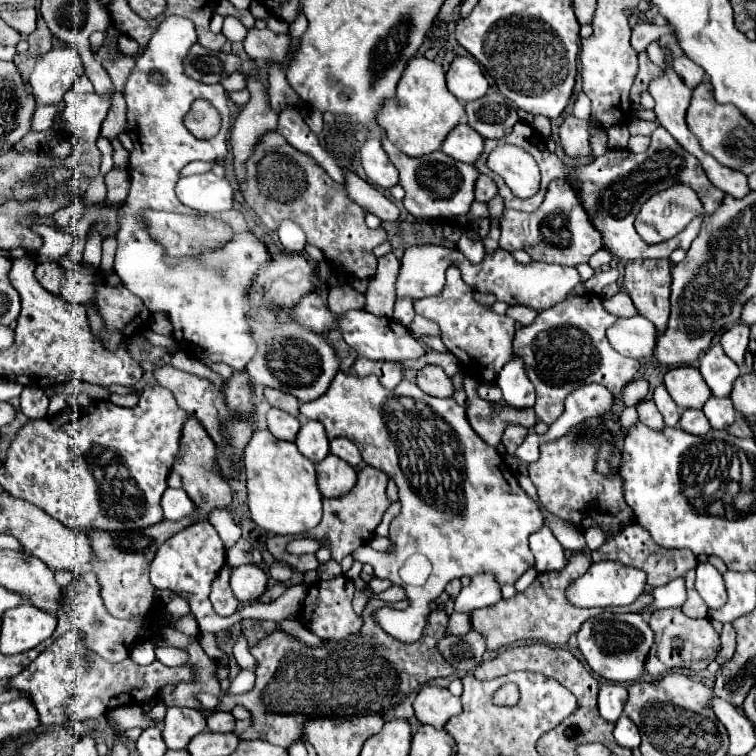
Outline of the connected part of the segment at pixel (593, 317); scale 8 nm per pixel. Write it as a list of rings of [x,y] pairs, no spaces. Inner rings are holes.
[[[580,295],[566,299],[554,309],[540,311],[536,321],[516,331],[514,351],[524,357],[526,373],[536,387],[536,415],[544,423],[554,423],[568,393],[586,383],[598,383],[618,395],[628,385],[640,363],[630,357],[622,357],[606,341],[606,329],[614,325],[616,317],[602,309],[602,301],[596,295]]]

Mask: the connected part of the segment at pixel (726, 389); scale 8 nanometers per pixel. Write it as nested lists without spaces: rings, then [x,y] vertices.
[[[714,345],[700,359],[700,373],[714,397],[730,397],[734,379],[740,375],[740,367],[722,353],[720,345]]]

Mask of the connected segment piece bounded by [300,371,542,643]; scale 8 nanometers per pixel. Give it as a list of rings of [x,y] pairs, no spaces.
[[[338,371],[328,391],[314,401],[302,403],[300,409],[306,419],[316,419],[326,427],[328,439],[352,439],[358,445],[364,463],[386,473],[398,485],[402,509],[390,523],[388,537],[394,545],[392,551],[375,553],[369,545],[363,545],[352,554],[354,560],[372,565],[376,577],[390,579],[406,591],[406,599],[410,603],[406,609],[382,607],[373,613],[374,620],[388,635],[402,643],[416,643],[424,635],[430,603],[438,599],[452,579],[494,573],[500,585],[512,585],[530,565],[534,565],[528,537],[542,527],[542,513],[538,511],[538,505],[522,491],[516,475],[506,467],[502,455],[484,443],[474,429],[470,429],[466,407],[460,407],[454,397],[438,399],[426,395],[416,383],[410,381],[402,381],[396,389],[388,391],[374,375],[358,377]]]

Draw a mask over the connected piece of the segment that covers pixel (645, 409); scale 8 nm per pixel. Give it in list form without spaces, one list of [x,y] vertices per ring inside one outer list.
[[[640,401],[636,405],[638,409],[638,415],[640,415],[640,421],[644,425],[648,425],[650,429],[664,429],[664,421],[662,421],[662,415],[660,411],[656,409],[654,401]]]

